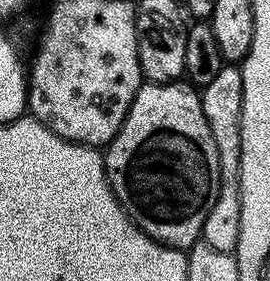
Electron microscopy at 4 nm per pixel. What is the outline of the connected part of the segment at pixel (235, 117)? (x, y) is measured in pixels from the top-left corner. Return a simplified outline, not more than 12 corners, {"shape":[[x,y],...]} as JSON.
{"shape":[[225,63],[200,90],[219,151],[219,195],[201,241],[236,254],[243,75]]}

